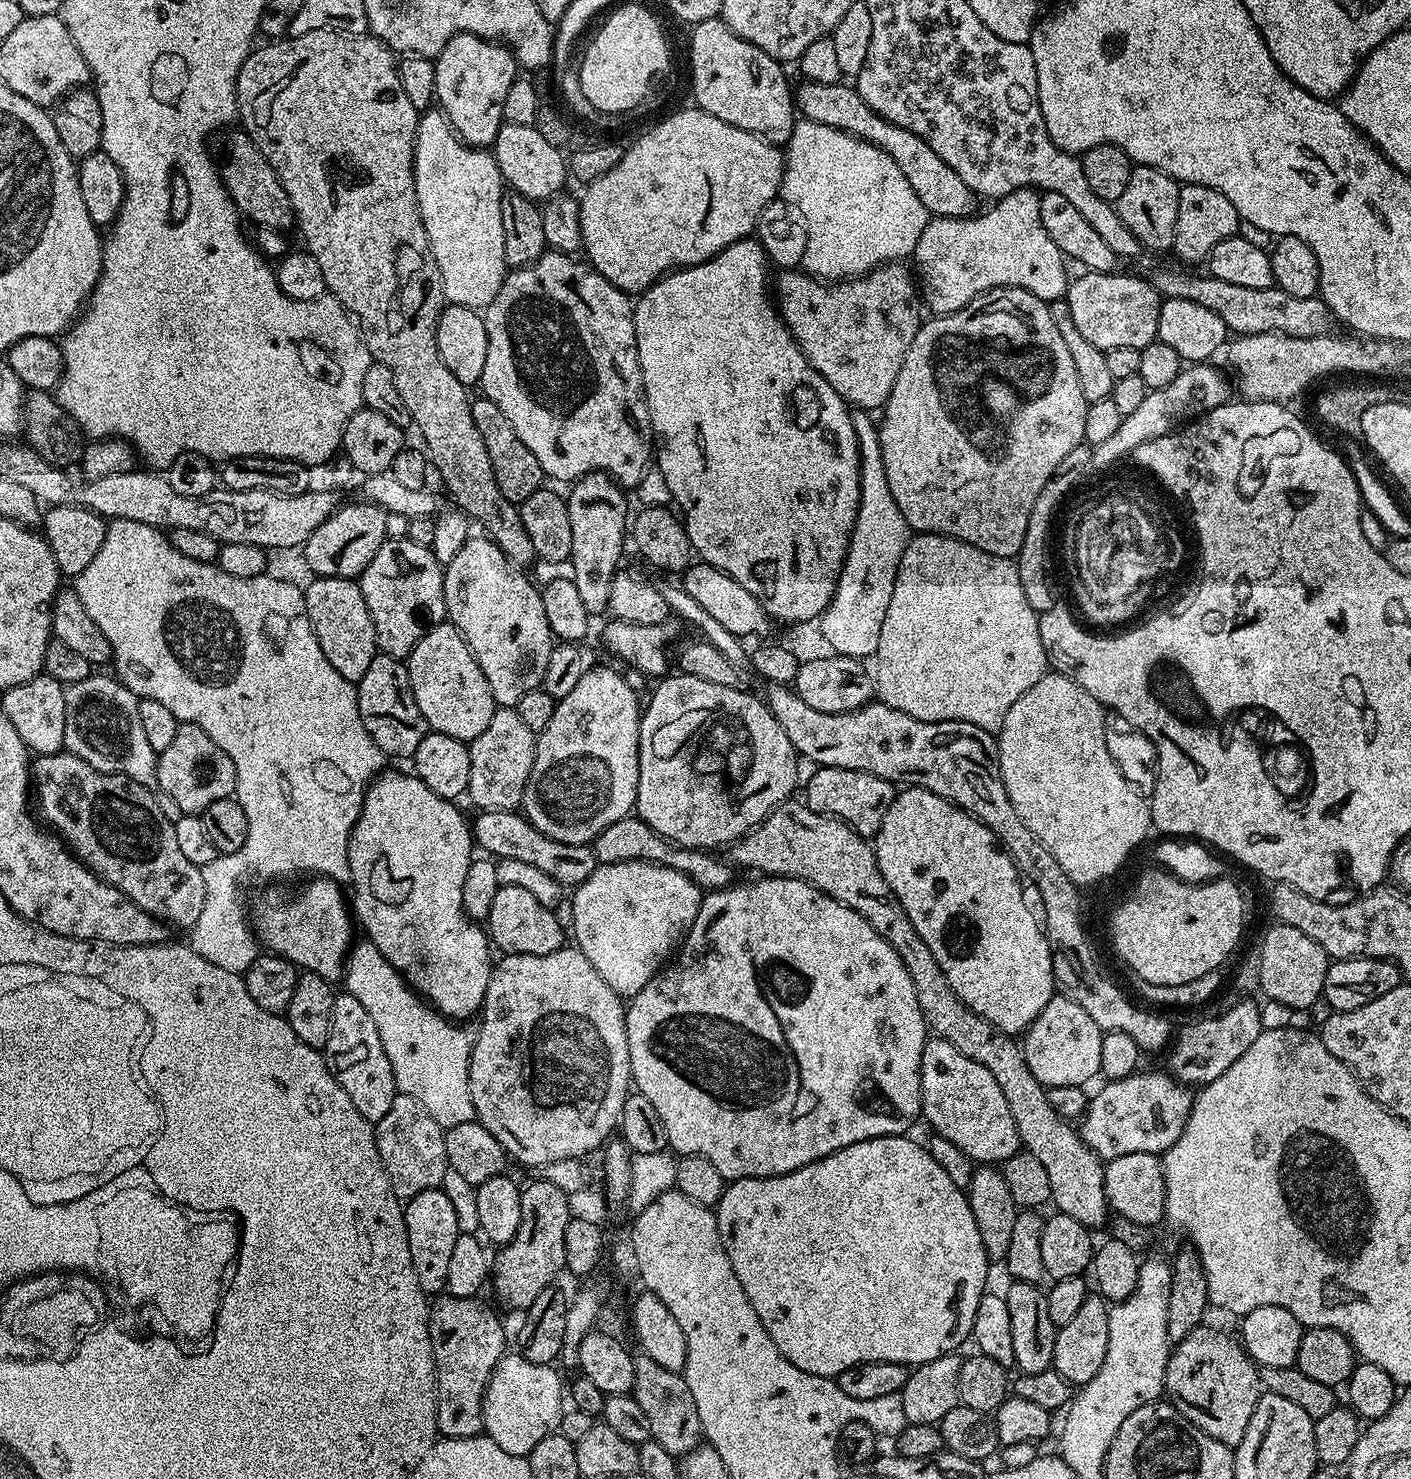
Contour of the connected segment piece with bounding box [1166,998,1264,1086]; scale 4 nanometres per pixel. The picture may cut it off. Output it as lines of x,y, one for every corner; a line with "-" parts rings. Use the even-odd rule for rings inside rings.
1252,998
1238,1002
1218,1017
1196,1018
1193,1024
1188,1024
1181,1032
1179,1029
1175,1033
1167,1053
1167,1071
1180,1083
1189,1086
1214,1082
1214,1078
1226,1074
1226,1070
1230,1070
1230,1066
1234,1066
1234,1062
1238,1062
1238,1058
1250,1050
1254,1038
1258,1038
1263,1031
1260,1004

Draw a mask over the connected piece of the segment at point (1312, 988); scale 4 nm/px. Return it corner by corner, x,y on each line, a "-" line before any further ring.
1273,923
1273,928
1264,932
1264,941
1258,945
1261,954
1262,978
1259,991
1269,1000
1282,1002
1293,1010
1308,1010
1322,996
1326,982
1326,970
1330,958
1314,938
1302,934
1295,926

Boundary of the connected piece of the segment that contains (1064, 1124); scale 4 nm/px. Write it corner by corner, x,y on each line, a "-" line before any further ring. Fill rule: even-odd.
804,802
792,803
780,804
762,823
750,829
746,835
741,836
735,844
727,849
727,859
738,868
739,866
753,868
756,871
753,873
756,874
793,876
799,880
810,882
818,890
830,894
830,898
850,906
850,910
854,910
867,918
870,926
874,926
874,930
878,930
878,934
882,934
882,938
886,938
886,942
890,942
890,946
894,946
894,950
902,958
902,962
910,974
910,982
914,982
914,994
918,994
918,1006
922,1010
924,1022
929,1029
939,1039
950,1042
958,1050
962,1050
962,1054
966,1054
966,1058
974,1058
974,1062
986,1066
986,1070
990,1070
990,1074
994,1074
998,1087
1001,1088
1002,1094
1006,1097
1006,1106
1010,1106
1010,1115
1014,1117
1014,1126
1018,1126
1023,1151
1034,1154
1034,1158
1038,1158
1038,1162
1042,1162
1042,1167
1046,1169
1046,1175
1050,1181
1051,1203
1056,1204
1055,1211
1074,1218
1074,1222
1082,1222
1082,1226
1086,1229
1097,1230
1096,1228
1100,1227
1103,1229
1110,1216
1108,1199
1104,1189
1105,1161
1101,1160
1098,1154
1094,1154
1094,1150
1090,1150
1090,1146
1086,1146
1086,1142
1080,1137
1079,1131
1063,1116
1059,1116
1054,1110
1054,1106
1050,1106
1048,1089
1038,1082
1038,1078
1034,1078
1034,1074
1030,1074
1030,1066
1026,1066
1023,1047
1017,1041
1015,1044
1012,1041
1015,1039
1009,1033
998,1030
990,1022
986,1022
978,1014
974,1014
974,1010
970,1010
958,998
958,994
954,994
950,982
946,982
946,974
942,974
938,962
934,962
934,954
930,954
930,946
926,946
926,942
922,942
918,930
914,930
914,922
910,922
910,918
906,914
906,910
902,910
894,890
890,890
886,878
882,878
882,870
878,870
875,847
865,837
858,835
845,820
810,810
807,803

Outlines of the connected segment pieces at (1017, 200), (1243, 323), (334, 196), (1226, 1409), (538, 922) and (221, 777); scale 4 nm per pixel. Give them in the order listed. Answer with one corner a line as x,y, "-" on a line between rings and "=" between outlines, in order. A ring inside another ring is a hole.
1023,188
999,197
993,204
996,205
989,212
981,211
971,218
955,220
949,216
938,216
929,219
928,225
922,230
922,238
918,238
918,246
912,251
911,259
916,260
914,272
929,313
945,316
962,310
976,296
981,296
991,288
1021,288
1045,302
1067,297
1069,265
1064,253
1054,246
1050,234
1046,234
1046,226
1042,226
1040,196
1031,188
=
1152,268
1146,273
1153,288
1164,298
1186,298
1186,302
1198,302
1206,310
1218,314
1226,322
1229,333
1236,336
1281,332
1298,338
1326,336
1333,331
1334,317
1319,295
1310,298
1294,298
1286,290
1278,287
1255,288
1254,286
1237,286
1234,282
1225,282
1211,274
1194,276
1193,271
1179,272
1176,268
=
325,30
311,32
301,36
288,36
276,38
265,48
257,47
249,52
248,57
242,62
240,73
236,79
236,107
238,120
243,131
247,132
248,139
253,140
258,150
270,162
272,169
278,174
286,194
290,194
292,209
296,215
295,227
300,228
300,236
304,239
303,247
322,266
322,278
326,278
328,292
335,296
343,304
355,319
360,335
364,338
373,361
382,366
390,366
394,370
394,382
398,391
402,393
402,402
406,402
406,410
410,410
410,418
414,428
420,431
424,439
423,447
434,465
434,472
440,475
446,491
452,495
452,500
457,509
468,515
469,521
481,524
488,539
494,541
498,550
502,550
512,564
519,568
526,568
530,562
536,560
536,551
530,534
526,534
526,526
522,526
522,518
517,505
510,502
510,498
502,498
502,490
498,490
498,482
494,478
494,466
490,466
490,454
486,454
486,442
482,442
482,434
478,434
478,426
474,426
474,414
472,413
472,400
468,396
469,389
450,370
446,370
446,362
438,354
438,342
436,341
436,327
440,321
440,315
445,310
444,287
438,266
434,262
434,254
430,250
430,242
426,234
426,226
422,222
420,203
416,197
416,183
414,182
414,154
416,153
416,125
418,113
416,107
406,98
400,81
400,70
397,57
387,44
376,39
371,34
363,36
350,36
343,32
=
1208,1327
1190,1330
1169,1351
1164,1390
1167,1399
1198,1430
1218,1438
1218,1442
1235,1446
1242,1442
1242,1434
1250,1426
1250,1414
1254,1414
1254,1406
1258,1406
1262,1395
1260,1368
1252,1363
1235,1335
1227,1336
=
502,884
497,887
486,921
486,931
491,943
501,953
510,956
514,954
550,954
554,950
565,947
566,944
566,940
564,940
566,929
558,924
553,909
542,906
542,902
538,902
538,898
532,897
529,892
522,890
519,886
=
181,723
170,746
156,757
157,789
172,799
184,814
203,814
210,802
229,799
237,791
236,771
231,752
222,750
206,730

